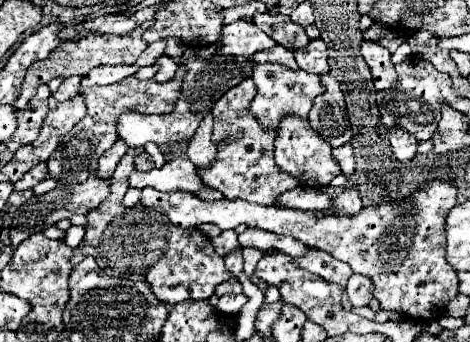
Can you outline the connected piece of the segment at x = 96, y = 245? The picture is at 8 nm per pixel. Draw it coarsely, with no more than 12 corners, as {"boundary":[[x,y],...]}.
{"boundary":[[134,158],[86,214],[82,254],[162,302],[208,300],[232,274],[198,228],[122,204]]}

